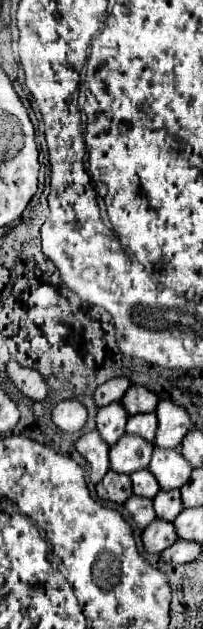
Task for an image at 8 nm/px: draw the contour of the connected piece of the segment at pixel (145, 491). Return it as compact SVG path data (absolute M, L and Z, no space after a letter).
M148 468L134 472L130 478L132 478L132 484L134 484L134 494L136 494L136 496L154 498L156 492L160 490L158 480L152 476L152 472L150 472Z

